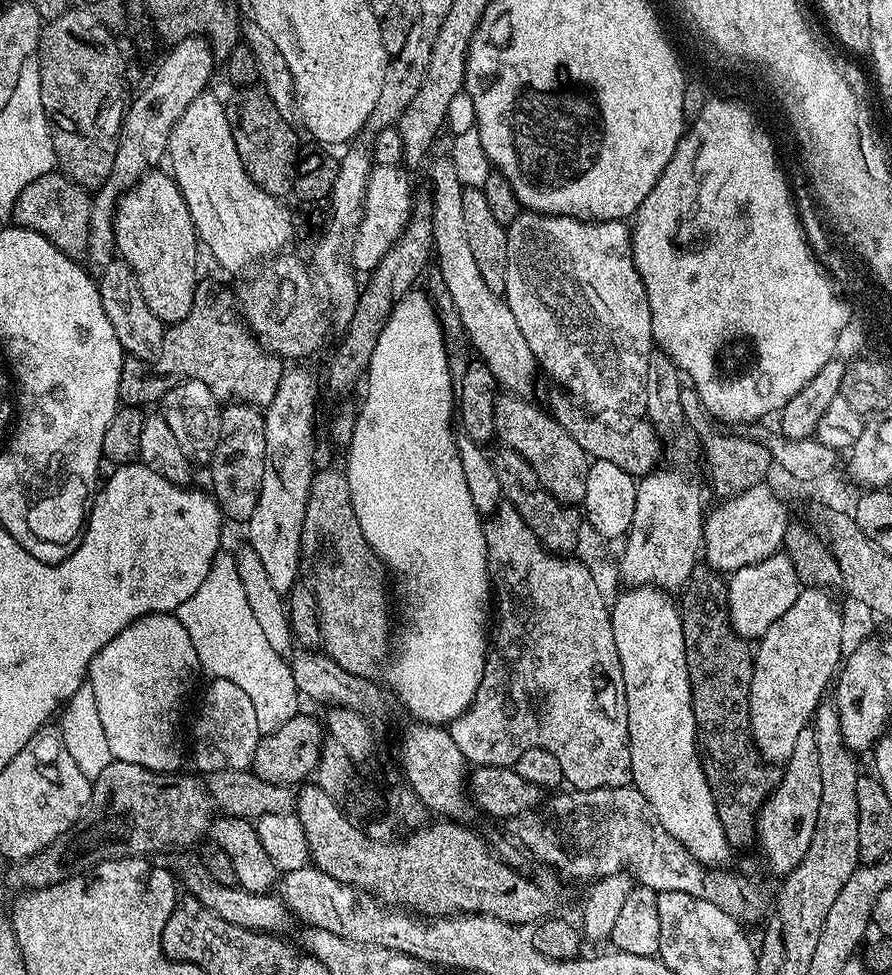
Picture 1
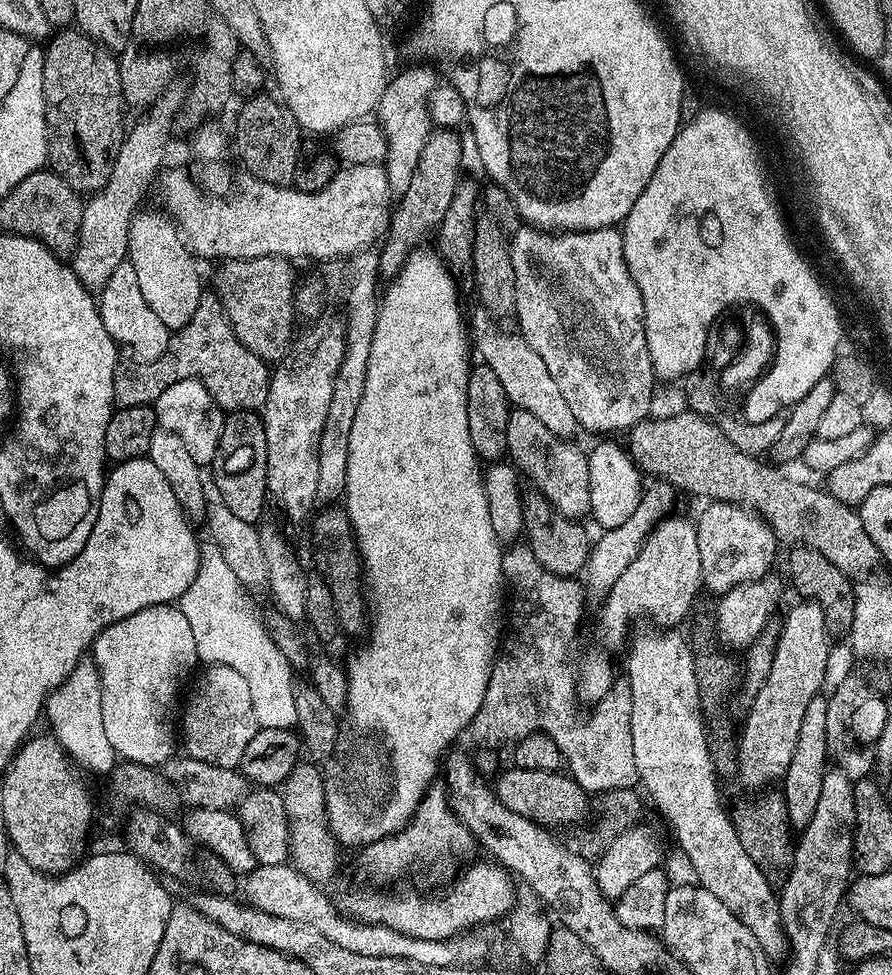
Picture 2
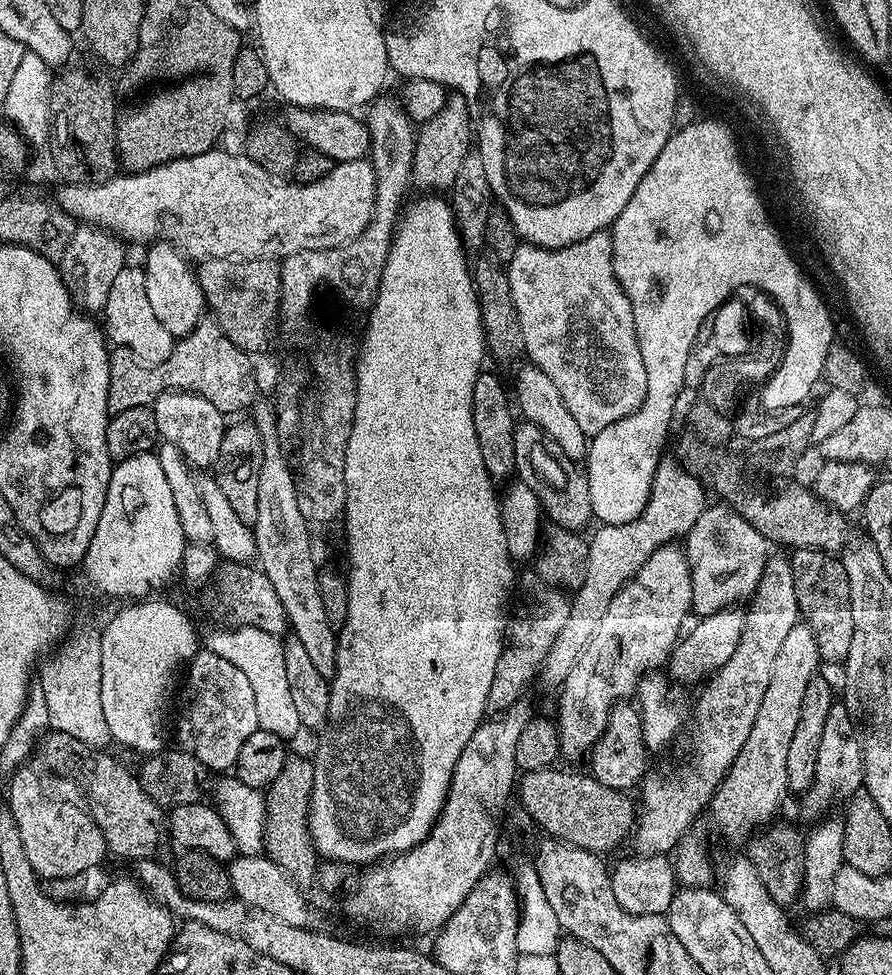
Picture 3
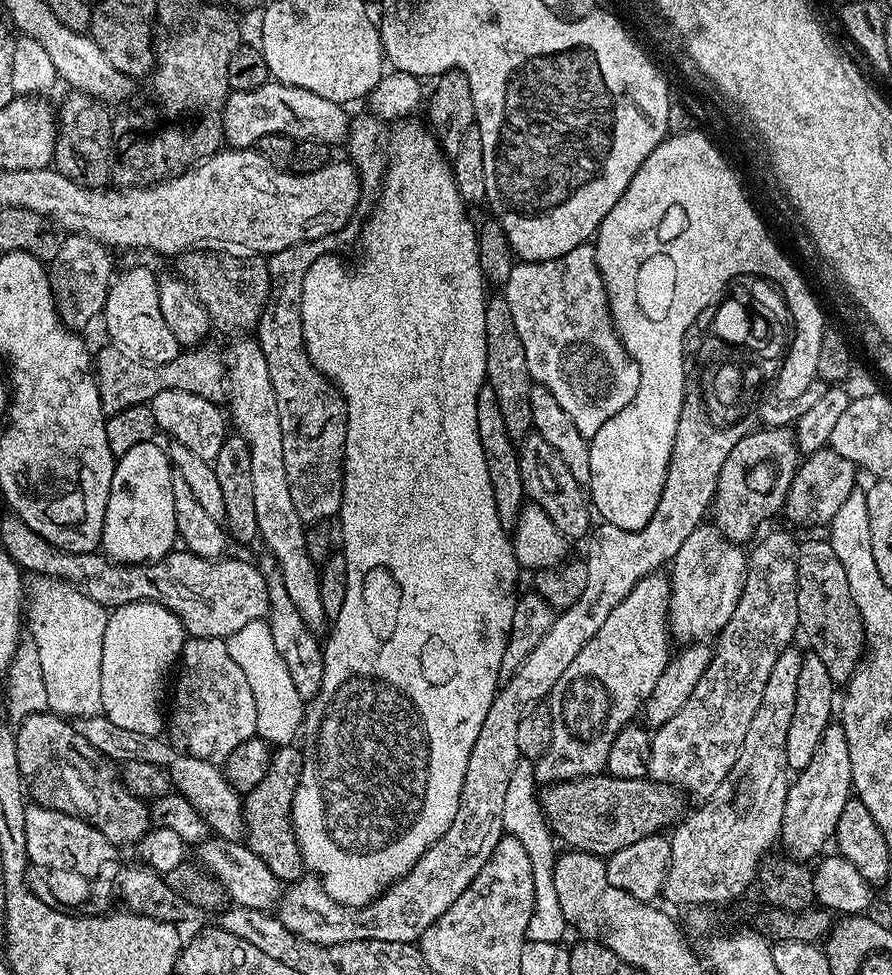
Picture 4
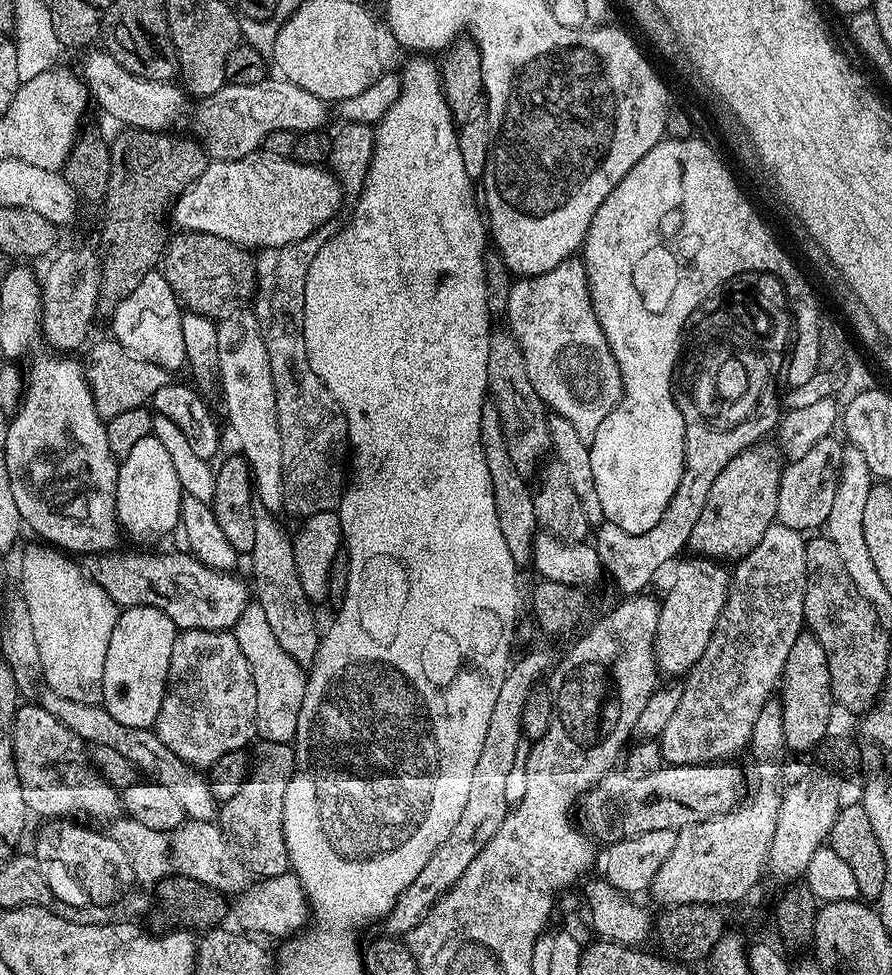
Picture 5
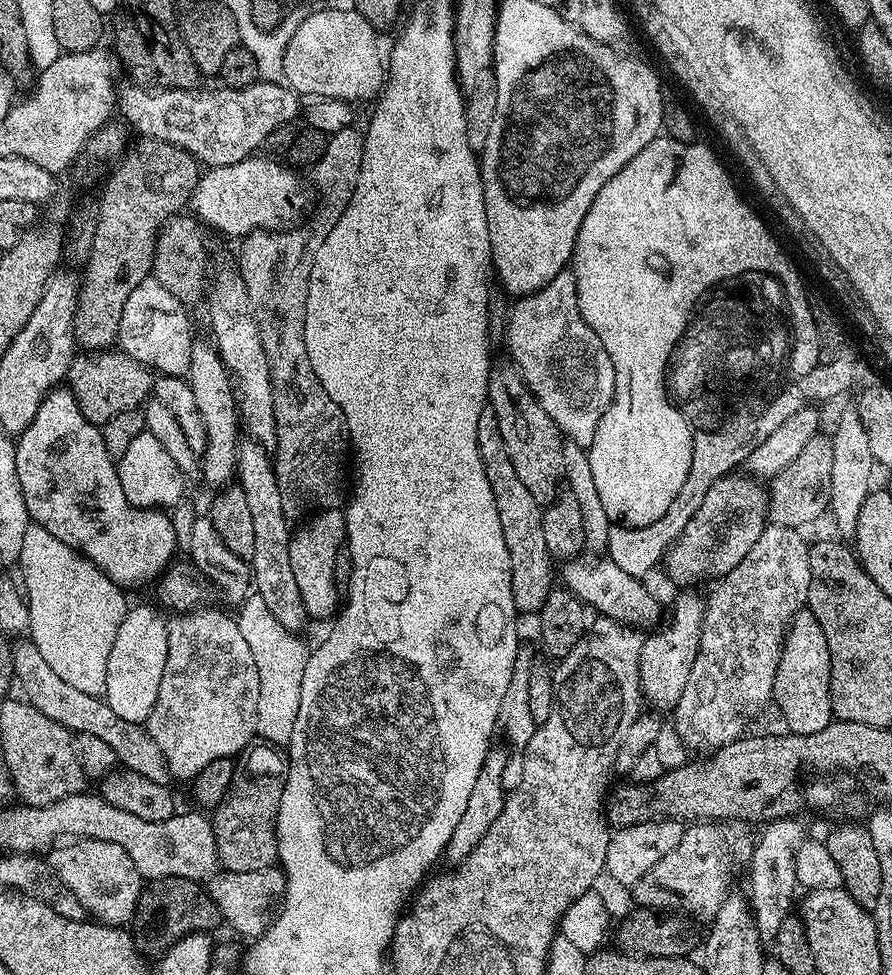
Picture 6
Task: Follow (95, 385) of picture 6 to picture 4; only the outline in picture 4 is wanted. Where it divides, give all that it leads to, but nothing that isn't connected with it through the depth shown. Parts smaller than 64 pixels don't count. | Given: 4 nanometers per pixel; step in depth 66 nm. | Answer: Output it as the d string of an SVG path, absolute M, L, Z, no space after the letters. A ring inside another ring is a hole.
M107 346L94 356L94 371L98 382L98 394L102 410L106 414L126 410L126 406L148 404L162 390L186 390L198 394L210 402L223 405L226 400L225 357L209 346L197 346L182 350L169 364L146 364L131 356L122 348Z

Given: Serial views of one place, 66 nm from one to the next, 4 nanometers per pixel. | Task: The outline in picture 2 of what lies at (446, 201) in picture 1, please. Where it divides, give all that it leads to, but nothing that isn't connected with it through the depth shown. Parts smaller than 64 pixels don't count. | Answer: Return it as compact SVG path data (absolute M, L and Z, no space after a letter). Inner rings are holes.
M483 306L477 307L477 312L470 316L470 340L474 345L474 352L480 355L479 359L490 366L490 370L494 370L494 375L498 377L498 382L502 382L502 390L506 390L506 398L509 405L515 410L526 410L526 414L534 414L534 418L539 418L541 422L546 422L546 427L554 434L565 438L575 437L578 432L578 425L574 418L574 413L570 410L570 406L566 403L566 398L558 391L558 386L554 383L554 377L550 375L550 369L547 368L546 362L542 362L542 358L538 358L538 354L534 354L534 350L530 350L530 346L524 341L519 331L512 332L496 317L490 315Z

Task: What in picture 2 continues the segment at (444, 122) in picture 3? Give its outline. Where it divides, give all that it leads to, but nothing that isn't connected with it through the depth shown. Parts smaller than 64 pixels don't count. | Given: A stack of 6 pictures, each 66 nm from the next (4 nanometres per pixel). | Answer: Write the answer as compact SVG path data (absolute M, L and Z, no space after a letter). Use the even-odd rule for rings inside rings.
M433 130L428 136L426 146L422 146L422 158L418 158L418 167L414 169L414 178L410 178L410 187L406 194L395 201L391 209L386 235L382 240L384 249L380 248L378 252L381 277L397 276L408 255L415 248L421 247L431 232L433 235L439 229L461 176L460 136L452 130Z

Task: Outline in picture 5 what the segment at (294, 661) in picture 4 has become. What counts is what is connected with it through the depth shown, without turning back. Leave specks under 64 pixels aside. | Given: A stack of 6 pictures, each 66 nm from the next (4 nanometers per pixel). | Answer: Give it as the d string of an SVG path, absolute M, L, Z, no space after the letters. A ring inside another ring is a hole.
M264 507L255 510L254 550L248 553L252 570L252 592L255 601L262 606L262 612L274 638L282 650L286 650L303 668L309 667L317 654L320 629L316 626L313 603L306 597L296 572L292 542L278 519Z

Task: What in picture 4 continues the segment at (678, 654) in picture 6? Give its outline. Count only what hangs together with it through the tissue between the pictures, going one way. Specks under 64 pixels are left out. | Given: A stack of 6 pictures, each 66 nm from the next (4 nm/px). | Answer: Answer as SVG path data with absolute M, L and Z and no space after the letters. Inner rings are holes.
M712 522L700 523L694 534L682 542L678 554L670 561L672 597L668 627L673 641L681 640L679 643L687 646L711 641L720 635L743 592L748 559L745 549L733 540L727 540Z

